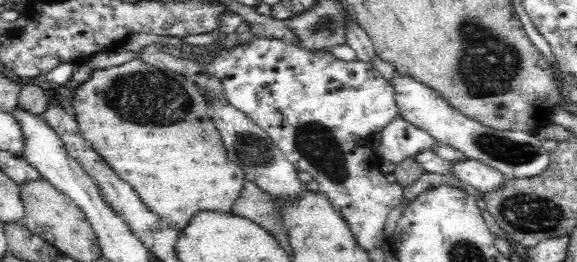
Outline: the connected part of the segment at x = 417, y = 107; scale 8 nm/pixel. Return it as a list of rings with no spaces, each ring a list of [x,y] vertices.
[[[394,76],[390,84],[402,118],[427,131],[437,142],[449,145],[464,153],[466,157],[497,169],[508,179],[536,178],[550,165],[549,151],[542,146],[536,134],[497,130],[470,119],[450,107],[432,88],[426,87],[418,79],[412,79],[411,76]]]

